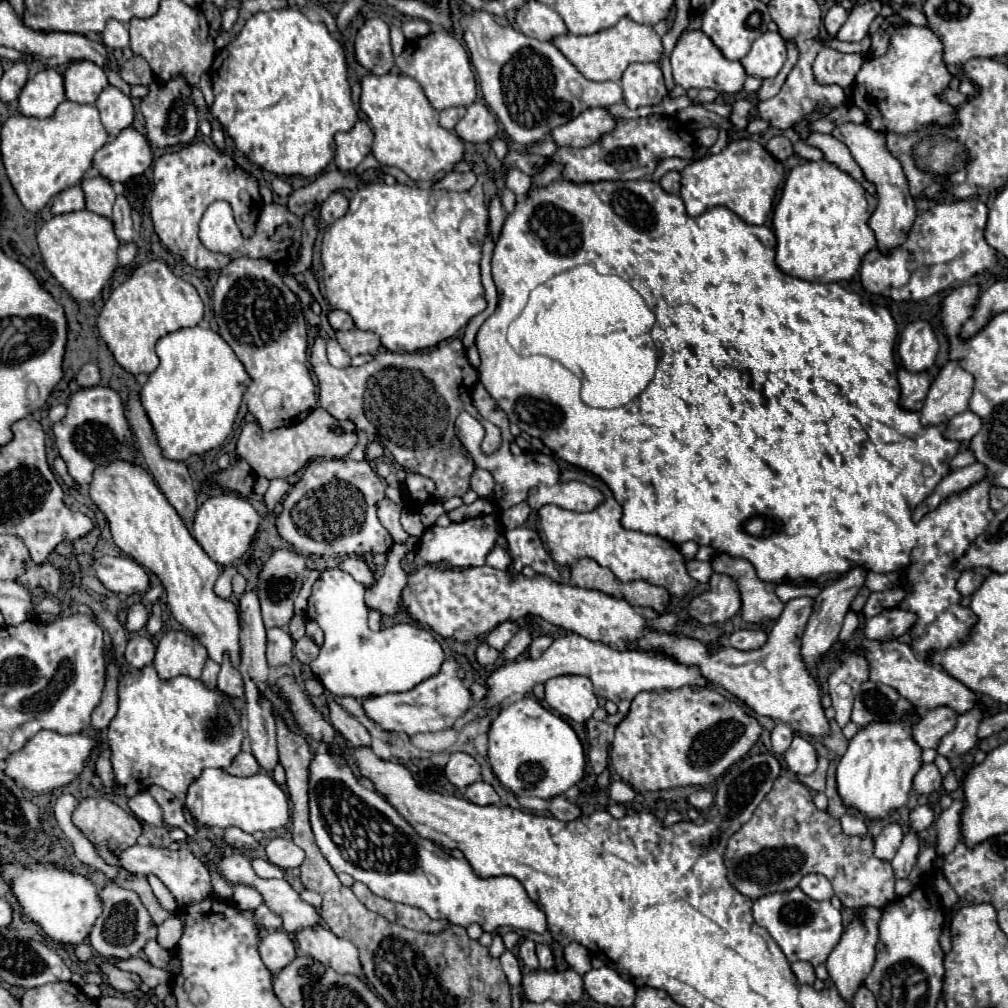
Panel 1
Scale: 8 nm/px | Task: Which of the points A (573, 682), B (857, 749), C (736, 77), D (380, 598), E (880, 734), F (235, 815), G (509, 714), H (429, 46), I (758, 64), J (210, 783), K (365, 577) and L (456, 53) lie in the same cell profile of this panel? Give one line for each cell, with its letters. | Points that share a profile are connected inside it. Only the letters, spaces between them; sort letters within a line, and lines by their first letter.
A
B E
C
D
F J
G
H L
I
K

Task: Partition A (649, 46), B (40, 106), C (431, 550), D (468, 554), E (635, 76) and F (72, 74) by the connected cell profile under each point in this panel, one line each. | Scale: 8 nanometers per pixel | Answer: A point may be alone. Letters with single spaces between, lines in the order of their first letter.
A
B
C D
E
F

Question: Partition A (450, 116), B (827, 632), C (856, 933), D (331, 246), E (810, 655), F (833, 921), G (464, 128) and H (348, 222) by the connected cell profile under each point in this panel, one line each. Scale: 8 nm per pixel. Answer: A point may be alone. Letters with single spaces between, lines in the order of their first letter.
A
B E
C
D H
F
G

